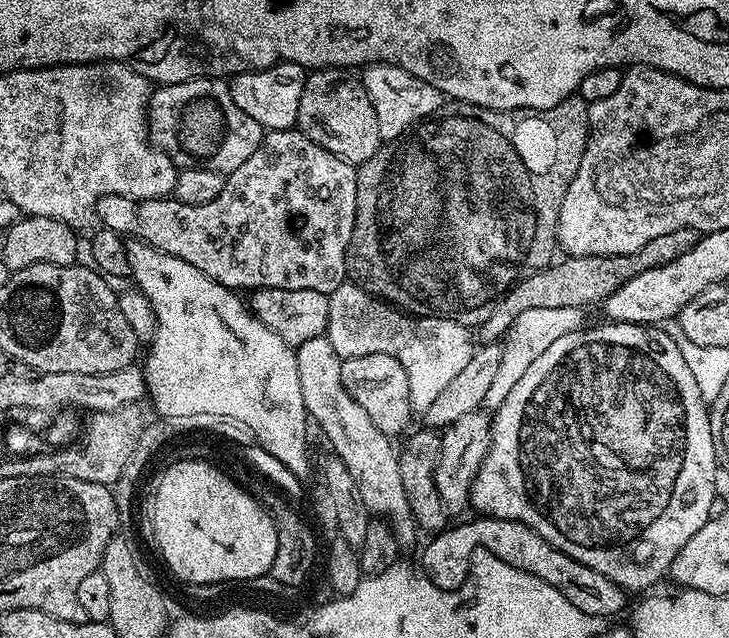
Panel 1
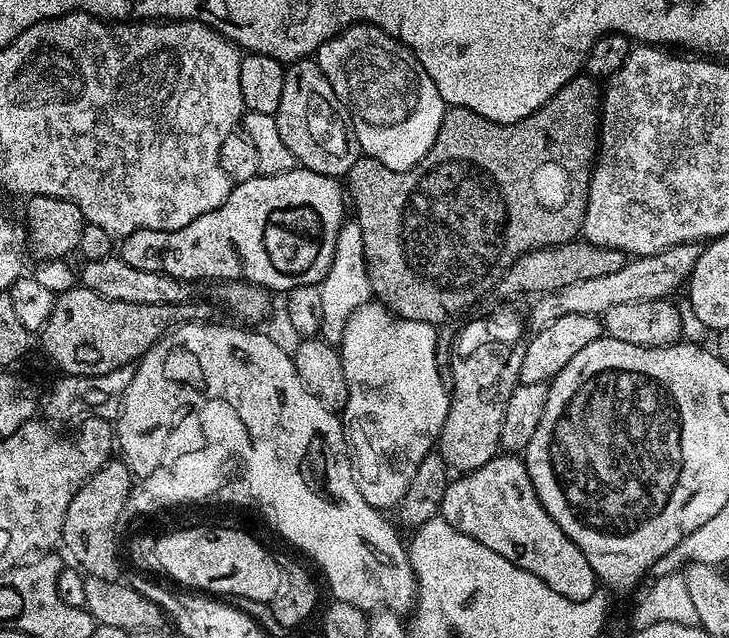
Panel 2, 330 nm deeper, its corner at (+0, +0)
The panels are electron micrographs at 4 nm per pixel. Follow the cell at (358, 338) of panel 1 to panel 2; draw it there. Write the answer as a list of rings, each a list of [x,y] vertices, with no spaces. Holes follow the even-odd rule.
[[[379,302],[363,304],[346,322],[346,330],[338,351],[342,370],[346,370],[348,397],[342,413],[344,434],[351,452],[352,473],[362,498],[372,508],[395,509],[414,478],[422,458],[437,447],[440,431],[446,422],[450,388],[446,376],[440,373],[440,360],[436,357],[437,329],[426,322],[414,322],[395,316]]]

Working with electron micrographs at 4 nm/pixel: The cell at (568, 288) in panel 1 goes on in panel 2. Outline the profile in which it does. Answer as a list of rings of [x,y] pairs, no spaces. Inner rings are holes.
[[[583,238],[571,240],[554,248],[536,248],[519,262],[495,285],[494,292],[500,296],[520,296],[523,292],[543,294],[560,292],[564,286],[574,282],[586,282],[586,278],[603,278],[605,274],[618,274],[622,254],[613,248],[590,244]]]

